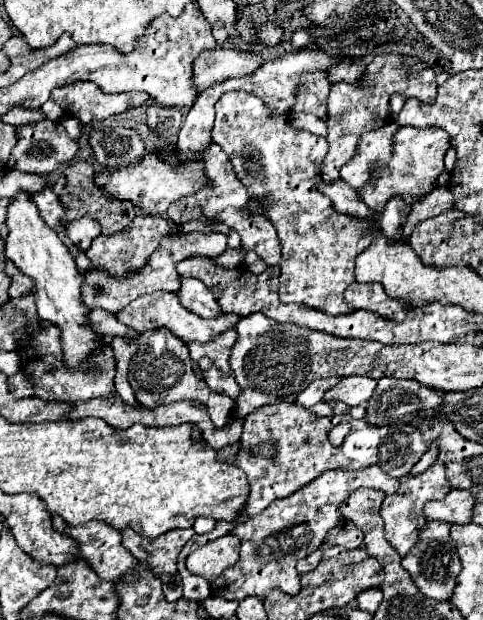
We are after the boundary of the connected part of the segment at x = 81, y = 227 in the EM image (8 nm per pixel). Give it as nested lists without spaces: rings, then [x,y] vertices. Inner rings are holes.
[[[81,217],[81,219],[75,219],[75,221],[67,223],[65,225],[65,233],[81,251],[87,251],[91,241],[97,235],[101,235],[101,227],[99,227],[99,223],[95,219]]]

